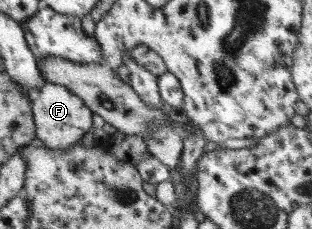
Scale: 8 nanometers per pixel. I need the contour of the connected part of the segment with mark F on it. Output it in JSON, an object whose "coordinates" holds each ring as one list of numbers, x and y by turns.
{"coordinates":[[45,83,30,102,36,138,49,150,66,150,75,146,84,133,91,131,92,111,66,87]]}

